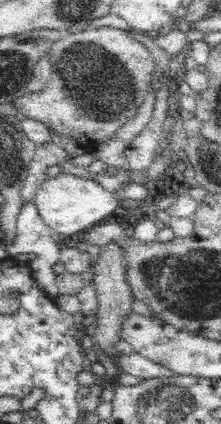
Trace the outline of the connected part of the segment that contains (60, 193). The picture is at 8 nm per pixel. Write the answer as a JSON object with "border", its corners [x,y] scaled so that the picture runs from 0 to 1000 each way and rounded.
{"border":[[[285,406],[240,415],[240,420],[213,420],[213,425],[176,439],[158,455],[154,476],[167,486],[176,512],[186,512],[213,533],[222,533],[244,550],[285,566],[330,564],[398,540],[462,528],[462,519],[511,502],[538,481],[525,458],[457,441],[425,417],[367,420],[326,413],[321,408]]]}

